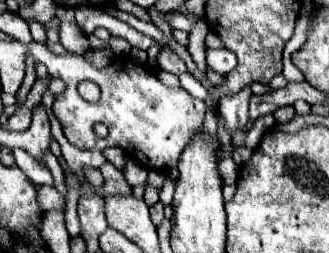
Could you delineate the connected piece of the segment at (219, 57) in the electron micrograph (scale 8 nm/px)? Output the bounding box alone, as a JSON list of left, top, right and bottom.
[207,49,237,75]

